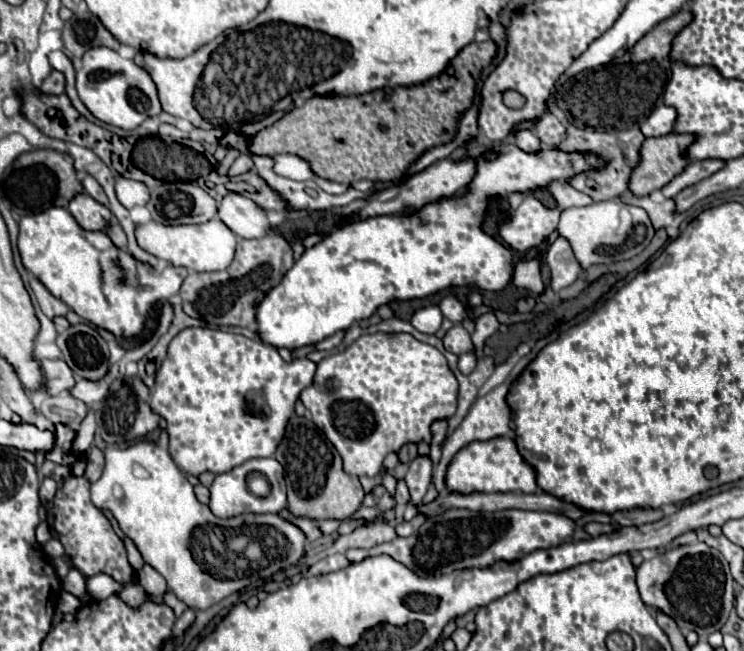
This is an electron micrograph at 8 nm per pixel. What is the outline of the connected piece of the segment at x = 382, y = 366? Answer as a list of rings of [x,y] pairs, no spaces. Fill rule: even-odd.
[[[373,333],[373,335],[363,335],[359,337],[355,343],[353,343],[353,349],[349,351],[341,351],[337,355],[330,355],[324,358],[317,364],[317,369],[313,383],[301,393],[301,401],[303,405],[311,411],[311,417],[315,421],[315,425],[319,425],[319,429],[323,429],[323,433],[327,435],[327,439],[335,445],[335,449],[339,451],[339,455],[343,457],[343,467],[349,475],[367,475],[367,477],[377,477],[381,475],[383,471],[383,459],[387,457],[387,453],[391,451],[399,451],[405,443],[419,443],[421,439],[429,441],[431,439],[431,421],[435,419],[449,419],[455,409],[457,409],[457,379],[455,375],[451,373],[449,365],[447,365],[447,359],[443,357],[441,351],[437,351],[435,347],[427,345],[427,343],[421,343],[421,341],[415,341],[415,337],[411,337],[409,333]],[[343,401],[353,401],[353,407],[335,407],[337,403],[343,403]]]

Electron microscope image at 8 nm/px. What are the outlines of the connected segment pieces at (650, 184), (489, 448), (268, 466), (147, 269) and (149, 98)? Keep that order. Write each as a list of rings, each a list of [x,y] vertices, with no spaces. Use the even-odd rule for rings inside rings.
[[[677,133],[645,139],[639,151],[639,163],[633,167],[629,177],[629,191],[643,197],[667,185],[687,165],[683,153],[693,139],[693,135]]]
[[[495,437],[489,441],[473,441],[455,453],[447,467],[445,487],[449,493],[537,493],[535,471],[519,455],[517,445],[511,437]]]
[[[269,457],[269,459],[251,459],[251,461],[245,461],[243,465],[235,467],[233,471],[229,473],[223,473],[223,475],[217,475],[213,485],[211,485],[211,501],[209,501],[209,507],[211,511],[217,515],[217,517],[237,517],[241,513],[279,513],[283,507],[287,507],[287,499],[285,499],[285,477],[283,477],[283,467],[279,465],[277,459]],[[249,473],[261,473],[267,477],[269,485],[271,485],[271,491],[267,497],[257,497],[249,491],[247,487],[247,475]]]
[[[63,207],[25,215],[19,223],[19,251],[23,265],[65,305],[85,321],[121,337],[137,337],[149,309],[159,299],[179,293],[187,269],[169,265],[159,275],[151,265],[135,261],[127,249],[113,245],[105,231],[85,231]]]
[[[107,47],[89,49],[83,55],[83,69],[77,71],[77,93],[97,119],[121,129],[135,129],[147,117],[161,113],[157,87],[149,73]]]

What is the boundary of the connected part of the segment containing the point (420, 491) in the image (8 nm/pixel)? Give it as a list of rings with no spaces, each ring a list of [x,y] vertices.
[[[417,455],[411,463],[409,463],[409,471],[405,475],[405,481],[409,485],[409,493],[411,493],[411,501],[405,507],[403,517],[409,521],[417,515],[417,509],[421,505],[421,499],[431,483],[431,469],[433,463],[429,459],[429,455]]]

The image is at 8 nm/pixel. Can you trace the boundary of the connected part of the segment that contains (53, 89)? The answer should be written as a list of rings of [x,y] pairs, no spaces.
[[[51,71],[49,77],[43,81],[43,85],[39,87],[41,93],[49,93],[49,95],[61,95],[65,91],[65,77],[59,71]]]

